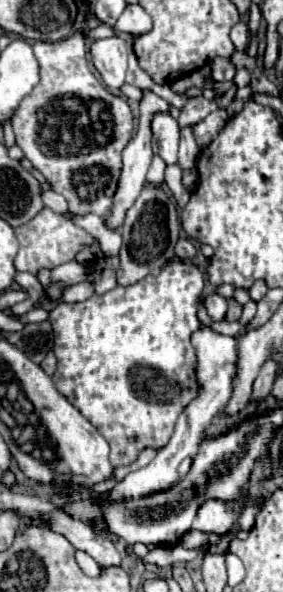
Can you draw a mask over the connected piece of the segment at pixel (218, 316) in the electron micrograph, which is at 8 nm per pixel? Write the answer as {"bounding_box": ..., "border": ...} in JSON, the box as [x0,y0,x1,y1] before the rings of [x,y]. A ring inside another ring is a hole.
{"bounding_box":[204,293,228,321],"border":[[[218,293],[207,296],[204,300],[208,315],[213,321],[223,321],[228,307],[227,299]]]}

